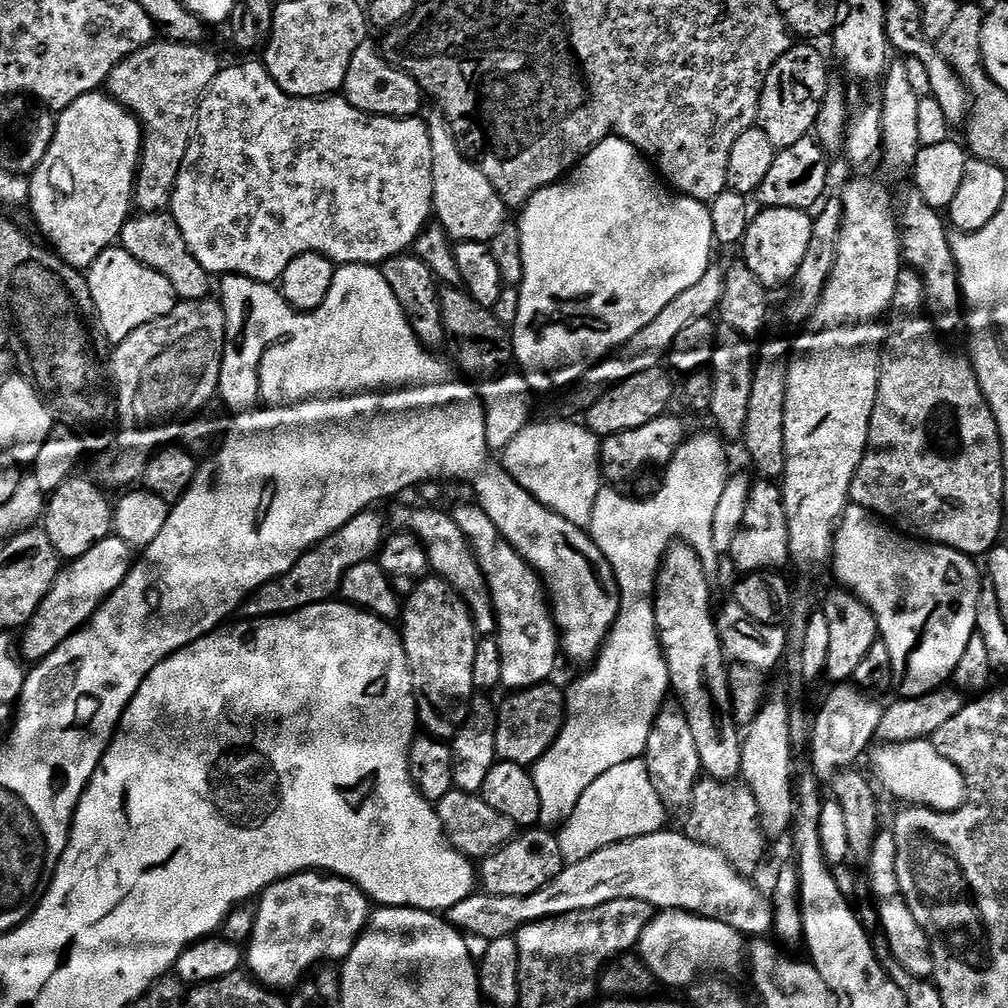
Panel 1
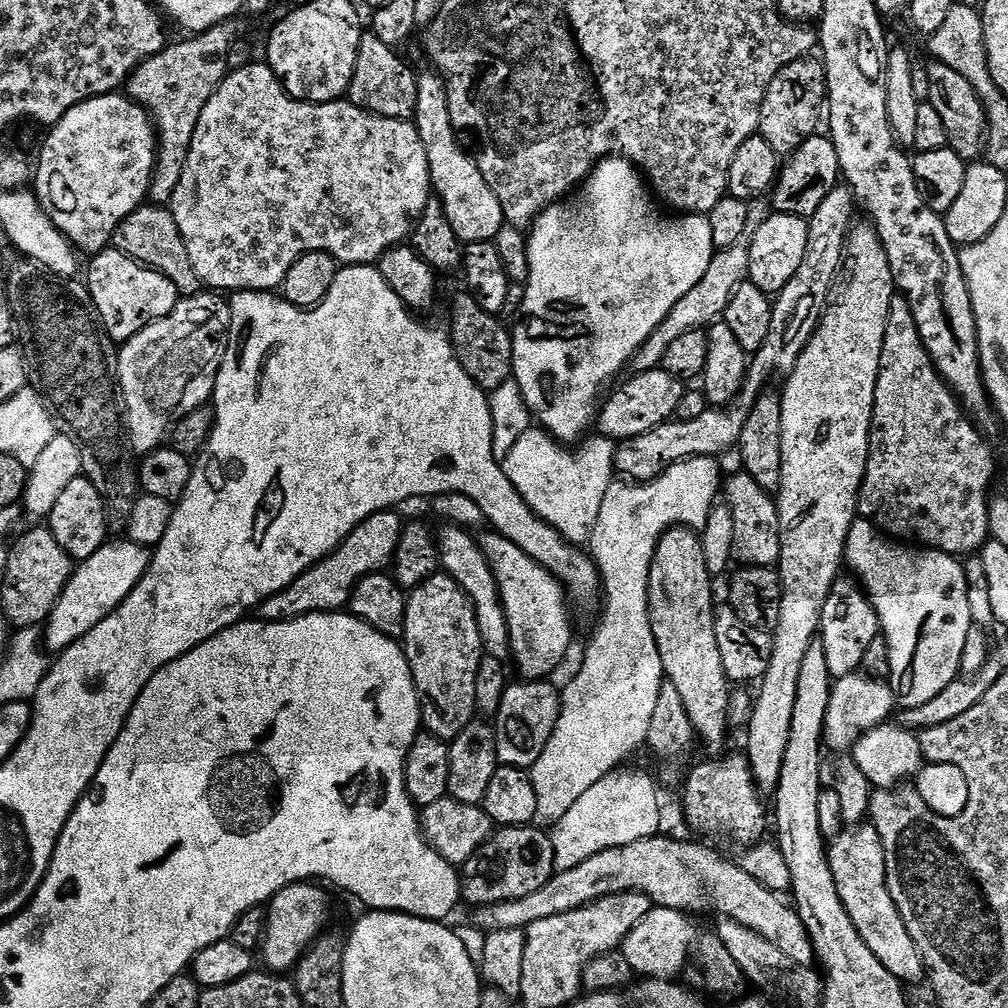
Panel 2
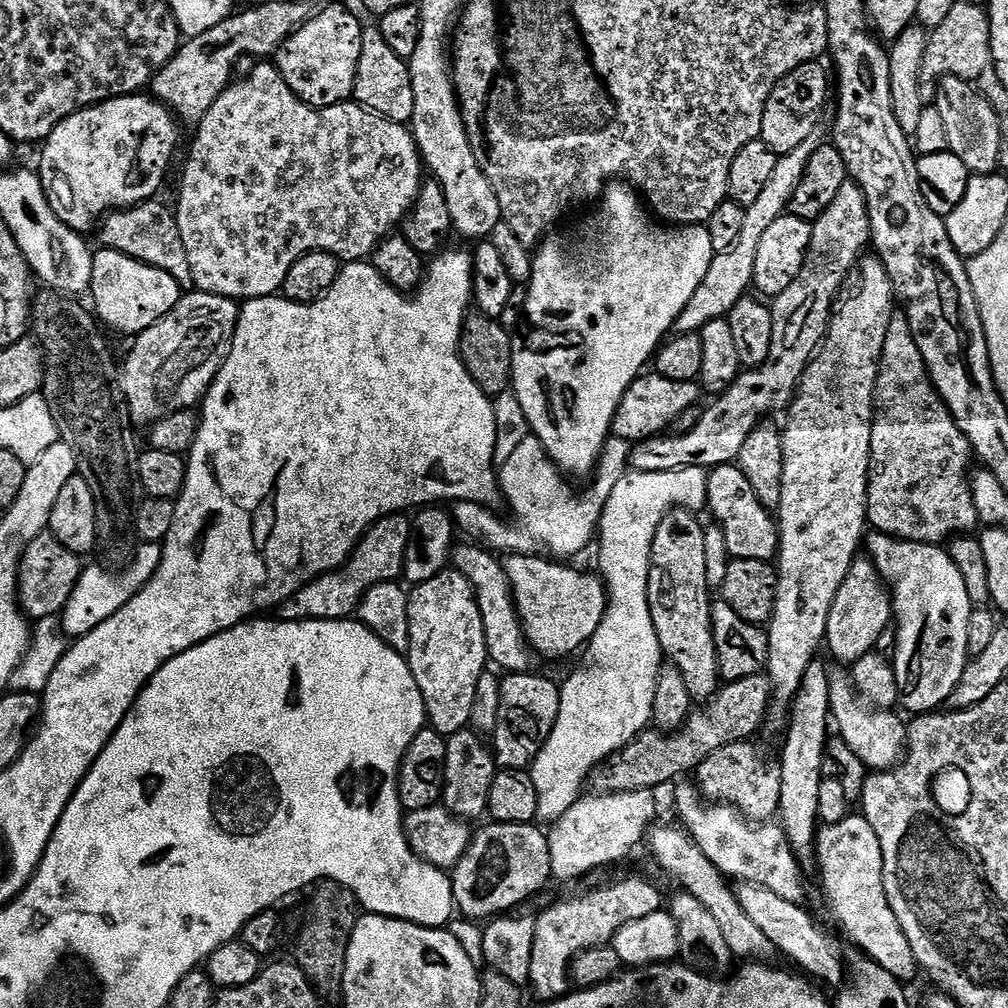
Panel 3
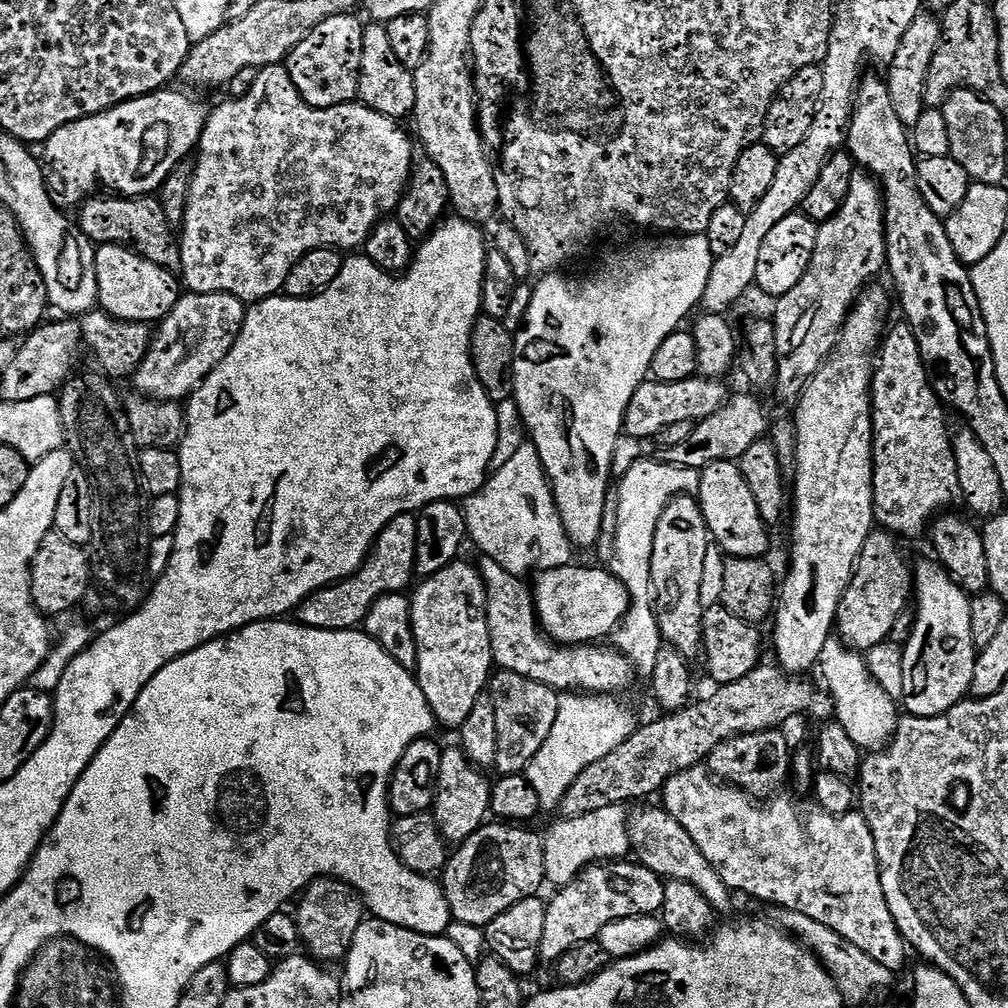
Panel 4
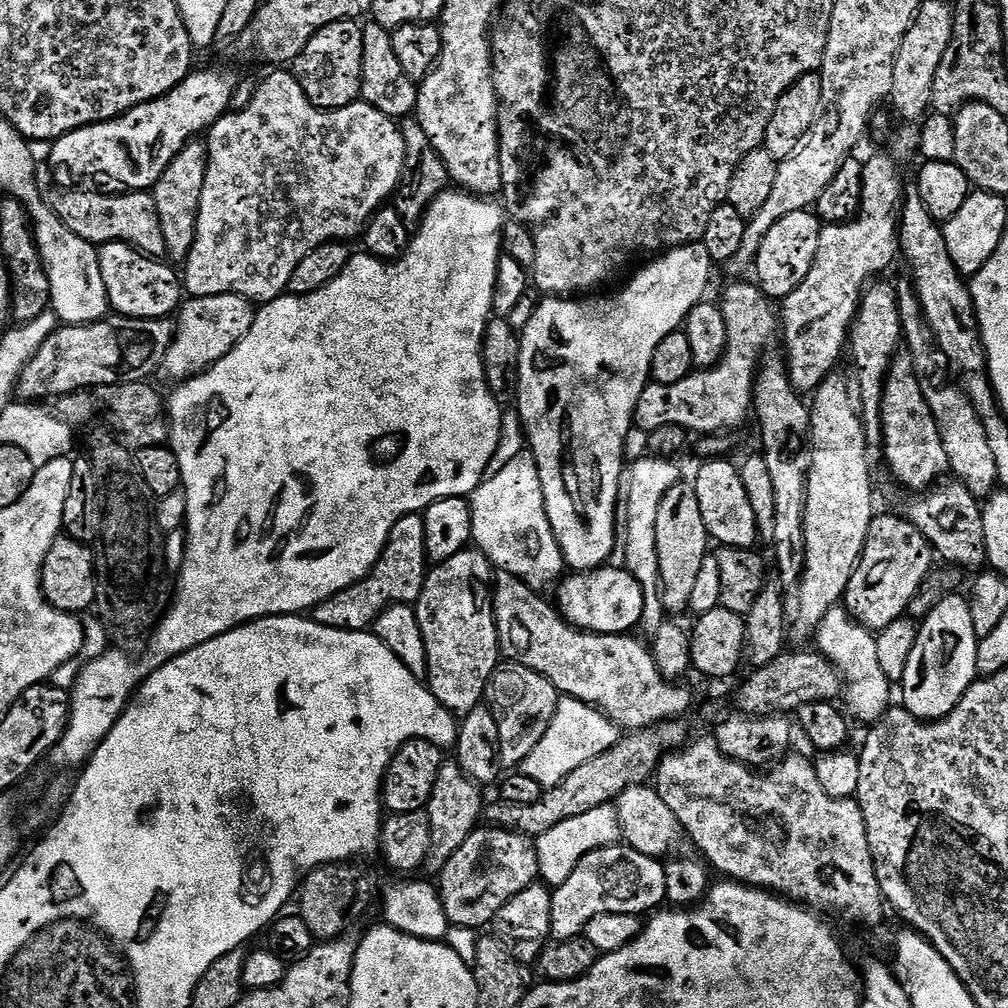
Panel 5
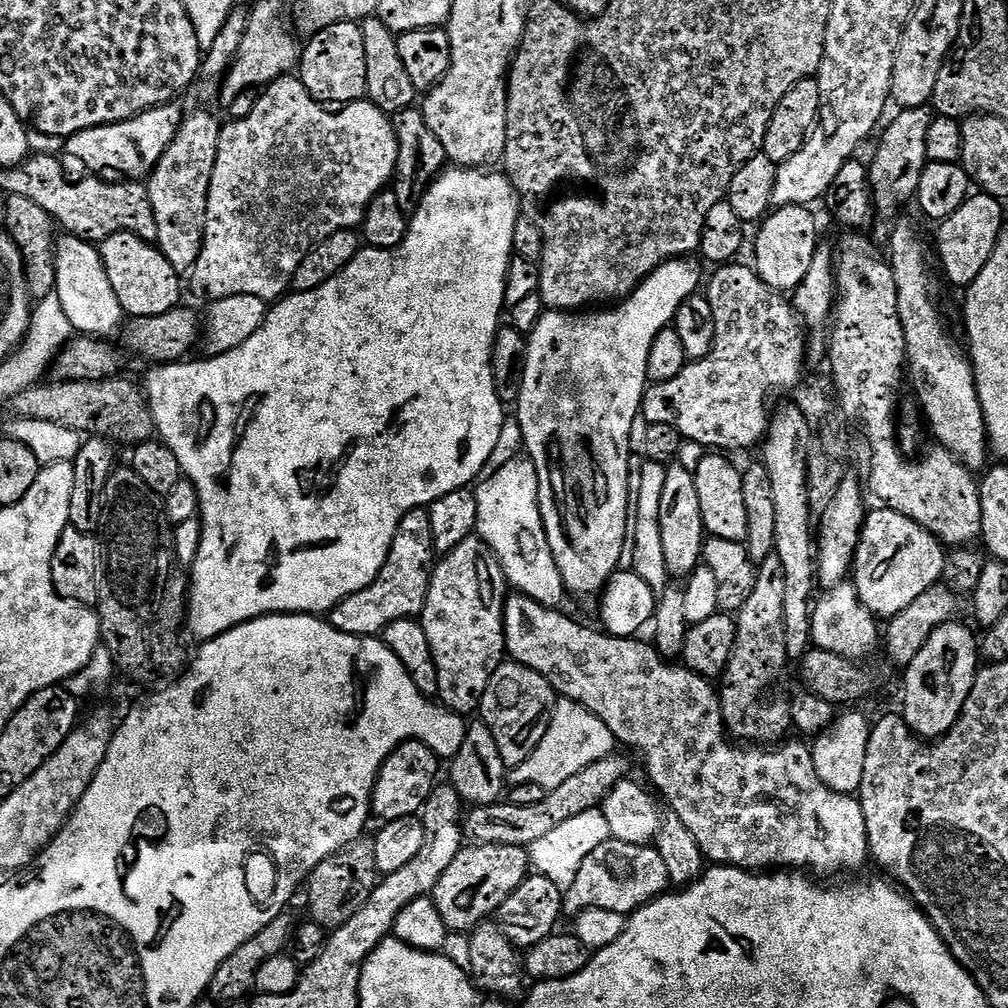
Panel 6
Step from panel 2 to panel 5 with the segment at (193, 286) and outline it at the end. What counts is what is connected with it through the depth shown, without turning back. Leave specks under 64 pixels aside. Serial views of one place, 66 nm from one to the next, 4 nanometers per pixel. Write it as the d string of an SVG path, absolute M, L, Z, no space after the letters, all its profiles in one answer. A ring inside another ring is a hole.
M124 190L121 193L121 196L111 196L108 192L64 192L61 196L51 197L50 203L58 218L62 218L78 238L86 238L86 242L97 246L130 244L145 256L167 257L166 239L153 193L148 190Z

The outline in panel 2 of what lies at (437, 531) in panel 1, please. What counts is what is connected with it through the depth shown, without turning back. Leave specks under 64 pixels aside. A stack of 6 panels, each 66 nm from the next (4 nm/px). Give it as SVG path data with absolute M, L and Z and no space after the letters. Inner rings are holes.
M445 523L443 527L444 529L438 532L441 569L450 578L454 578L454 582L460 584L461 590L472 603L484 652L499 660L507 661L510 656L508 623L504 617L504 607L500 605L500 587L494 578L491 566L486 562L486 554L482 554L477 537L475 535L472 537L473 533L469 529L450 523Z

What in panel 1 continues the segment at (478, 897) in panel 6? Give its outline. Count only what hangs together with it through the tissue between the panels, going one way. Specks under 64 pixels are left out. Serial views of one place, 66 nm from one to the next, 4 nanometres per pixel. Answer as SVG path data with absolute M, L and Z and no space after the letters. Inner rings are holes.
M539 826L521 831L506 846L492 856L483 857L478 864L478 884L481 889L499 896L525 896L542 890L566 867L562 858L560 841L551 831Z

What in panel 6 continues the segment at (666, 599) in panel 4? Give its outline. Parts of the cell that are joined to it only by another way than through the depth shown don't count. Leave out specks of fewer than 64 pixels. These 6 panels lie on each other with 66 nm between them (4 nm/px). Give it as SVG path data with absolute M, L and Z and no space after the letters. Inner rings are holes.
M672 462L666 468L666 486L660 503L660 533L662 554L668 567L668 576L687 578L701 567L706 533L702 522L702 506L698 502L696 478L691 467Z

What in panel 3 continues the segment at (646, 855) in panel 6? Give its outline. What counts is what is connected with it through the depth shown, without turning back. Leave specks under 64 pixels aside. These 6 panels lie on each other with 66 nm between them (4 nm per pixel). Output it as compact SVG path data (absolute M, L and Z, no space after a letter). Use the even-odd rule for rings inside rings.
M628 876L617 884L604 884L601 888L592 888L581 896L572 896L569 900L560 900L552 904L541 916L535 917L534 950L530 954L530 978L528 984L532 992L541 1002L556 1000L566 996L570 991L570 965L576 953L585 952L587 948L597 948L599 944L608 944L616 932L626 926L626 922L646 918L650 914L661 911L660 892L648 880L640 876Z

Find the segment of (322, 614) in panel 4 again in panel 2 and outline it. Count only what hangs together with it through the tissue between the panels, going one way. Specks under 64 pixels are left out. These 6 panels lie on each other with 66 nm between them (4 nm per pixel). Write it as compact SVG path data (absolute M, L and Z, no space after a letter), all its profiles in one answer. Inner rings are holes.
M389 510L370 514L347 538L324 560L306 570L294 583L278 594L266 598L260 604L258 616L261 620L293 620L315 612L339 612L348 608L348 599L357 582L372 572L384 572L398 550L398 538L405 521L400 520L399 511Z

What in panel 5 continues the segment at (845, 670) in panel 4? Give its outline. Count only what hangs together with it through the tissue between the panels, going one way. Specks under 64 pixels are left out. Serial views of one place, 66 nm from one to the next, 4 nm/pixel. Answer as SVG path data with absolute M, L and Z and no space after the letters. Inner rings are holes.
M837 606L831 608L826 618L822 618L822 622L817 626L814 644L820 655L833 664L846 685L842 700L848 703L847 715L853 721L861 720L864 726L871 726L881 720L890 707L888 699L892 696L893 685L886 678L877 660L876 636L848 613L847 608Z

